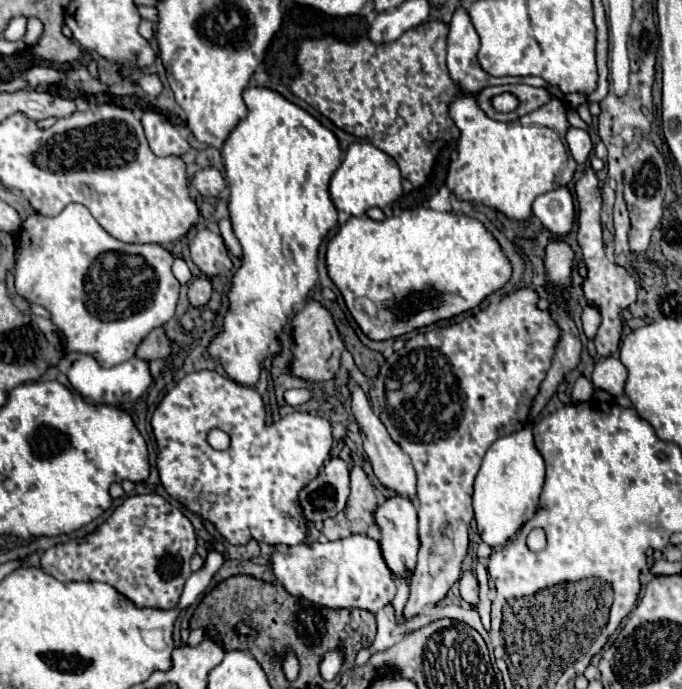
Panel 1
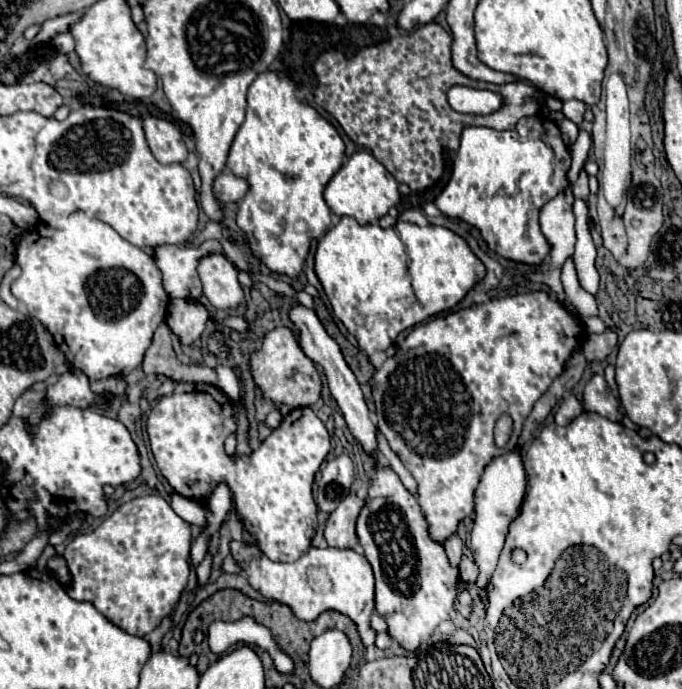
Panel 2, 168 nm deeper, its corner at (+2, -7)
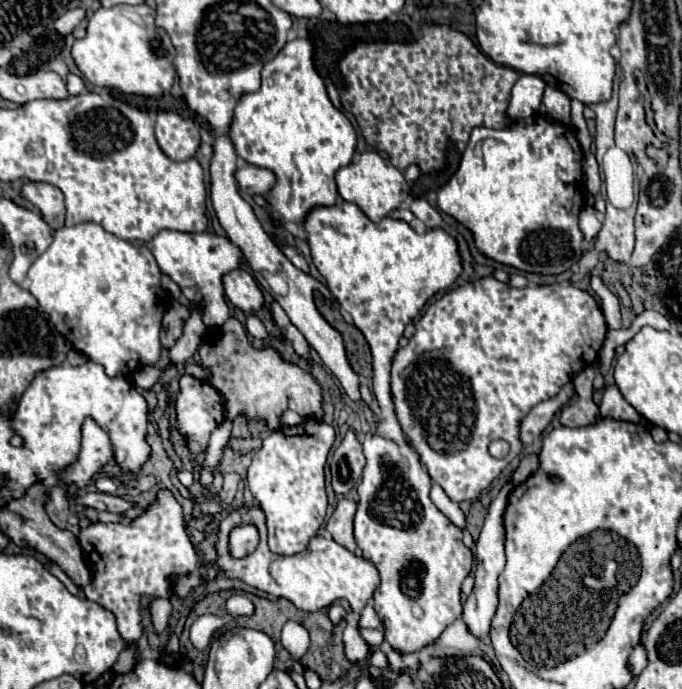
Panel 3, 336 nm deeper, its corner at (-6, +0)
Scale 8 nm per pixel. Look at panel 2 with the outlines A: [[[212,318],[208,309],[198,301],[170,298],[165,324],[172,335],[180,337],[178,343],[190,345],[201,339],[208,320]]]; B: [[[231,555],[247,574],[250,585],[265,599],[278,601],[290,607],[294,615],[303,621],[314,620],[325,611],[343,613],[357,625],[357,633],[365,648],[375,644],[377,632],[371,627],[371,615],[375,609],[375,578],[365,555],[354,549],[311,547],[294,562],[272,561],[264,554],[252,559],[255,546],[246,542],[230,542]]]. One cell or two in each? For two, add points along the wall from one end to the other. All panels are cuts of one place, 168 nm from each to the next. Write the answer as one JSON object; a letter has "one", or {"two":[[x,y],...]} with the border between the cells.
{"A":"one","B":"one"}

